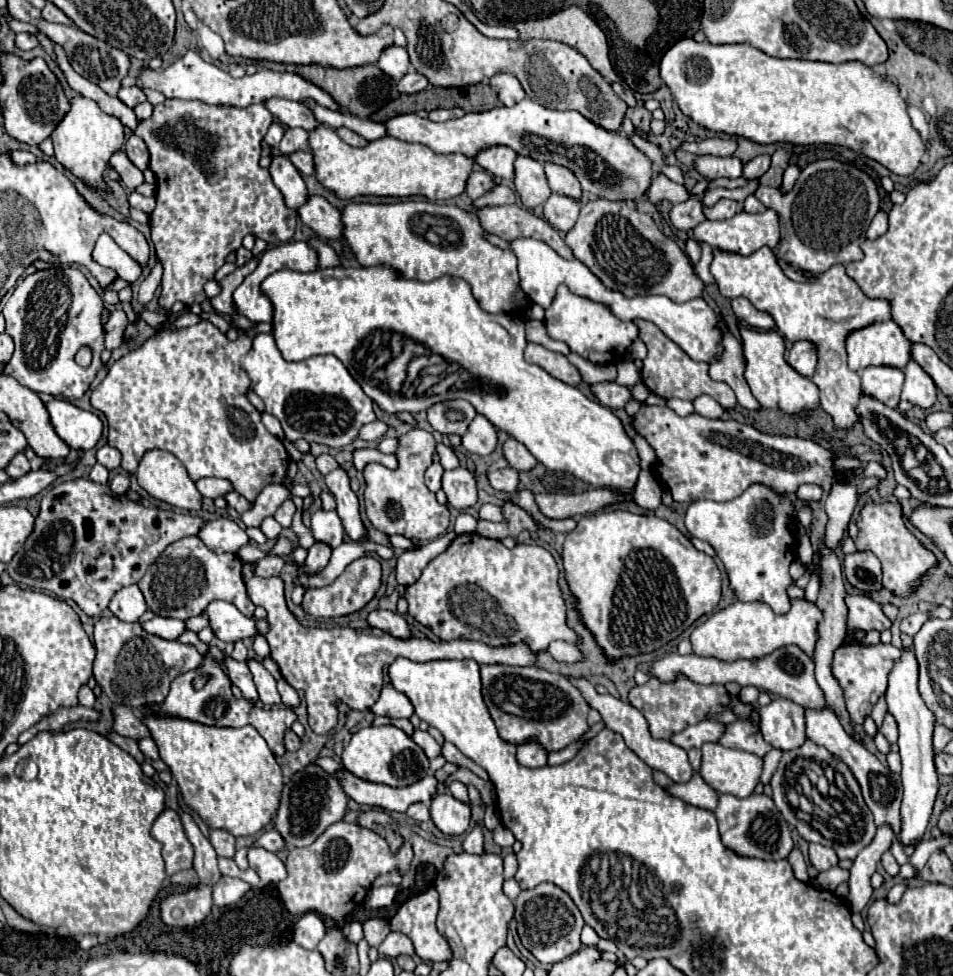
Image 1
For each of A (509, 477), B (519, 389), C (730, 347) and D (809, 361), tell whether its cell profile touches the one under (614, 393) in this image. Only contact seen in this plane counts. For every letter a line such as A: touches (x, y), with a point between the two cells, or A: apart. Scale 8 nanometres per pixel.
A: apart
B: touches (601, 403)
C: apart
D: apart

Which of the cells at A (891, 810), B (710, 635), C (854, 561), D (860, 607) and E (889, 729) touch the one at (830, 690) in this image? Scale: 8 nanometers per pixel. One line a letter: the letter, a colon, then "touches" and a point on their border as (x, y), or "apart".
A: touches (839, 720)
B: touches (816, 627)
C: touches (842, 572)
D: touches (847, 613)
E: apart

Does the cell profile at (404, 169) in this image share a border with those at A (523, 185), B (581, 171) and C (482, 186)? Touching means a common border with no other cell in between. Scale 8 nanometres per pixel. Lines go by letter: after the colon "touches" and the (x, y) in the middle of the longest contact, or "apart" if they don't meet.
A: apart
B: touches (430, 147)
C: touches (468, 178)

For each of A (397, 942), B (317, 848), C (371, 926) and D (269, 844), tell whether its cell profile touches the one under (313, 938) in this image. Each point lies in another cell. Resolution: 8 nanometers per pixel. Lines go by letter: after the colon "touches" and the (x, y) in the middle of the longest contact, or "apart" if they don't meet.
A: apart
B: touches (311, 911)
C: apart
D: apart

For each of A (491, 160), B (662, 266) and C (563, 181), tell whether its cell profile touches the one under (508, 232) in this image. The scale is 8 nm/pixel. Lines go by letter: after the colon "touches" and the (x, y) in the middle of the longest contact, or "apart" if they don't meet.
A: apart
B: touches (568, 246)
C: apart

